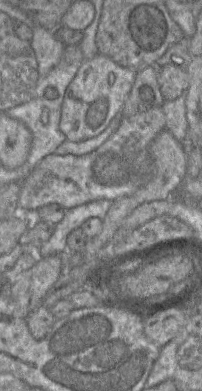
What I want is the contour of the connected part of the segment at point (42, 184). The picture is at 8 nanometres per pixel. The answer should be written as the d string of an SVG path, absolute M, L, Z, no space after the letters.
M161 107L122 118L118 129L96 150L85 155L45 156L20 183L19 212L32 215L39 208L55 203L68 210L101 199L115 201L143 187L152 178L154 161L150 145L166 129L166 119Z

